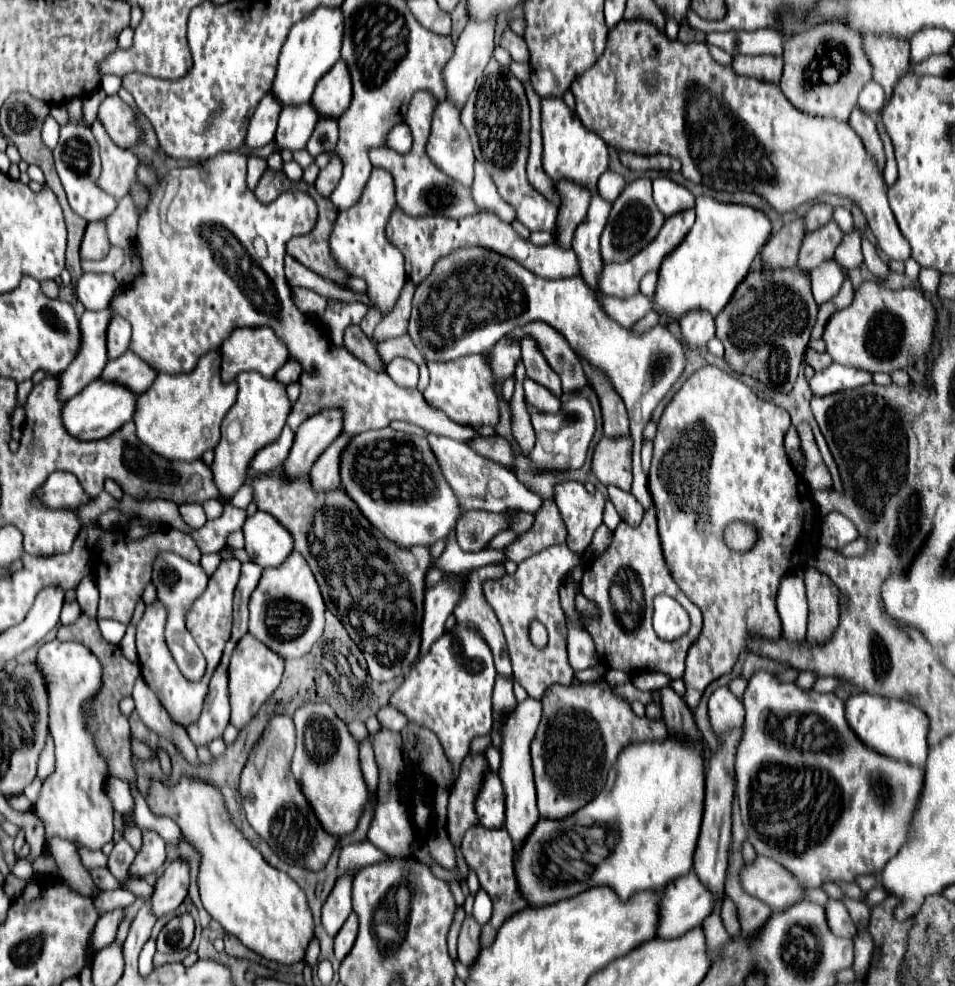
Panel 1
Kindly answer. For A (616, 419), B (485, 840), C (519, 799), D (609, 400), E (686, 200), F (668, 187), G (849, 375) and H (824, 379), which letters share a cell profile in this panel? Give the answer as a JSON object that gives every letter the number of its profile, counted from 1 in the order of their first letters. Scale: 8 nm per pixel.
{"A":1,"B":2,"C":3,"D":1,"E":4,"F":4,"G":5,"H":5}

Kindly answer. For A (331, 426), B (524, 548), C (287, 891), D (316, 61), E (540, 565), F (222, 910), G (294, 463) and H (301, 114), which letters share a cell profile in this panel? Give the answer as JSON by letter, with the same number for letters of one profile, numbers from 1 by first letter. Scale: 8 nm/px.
{"A":1,"B":2,"C":3,"D":4,"E":5,"F":3,"G":1,"H":6}

